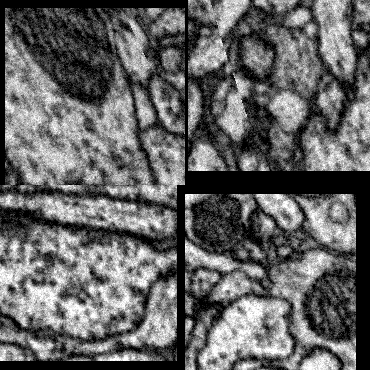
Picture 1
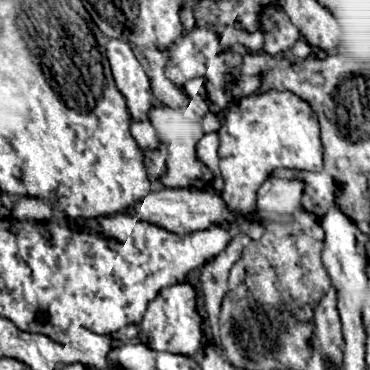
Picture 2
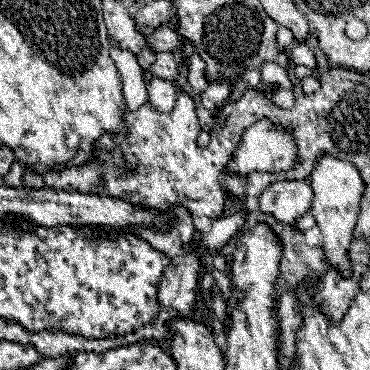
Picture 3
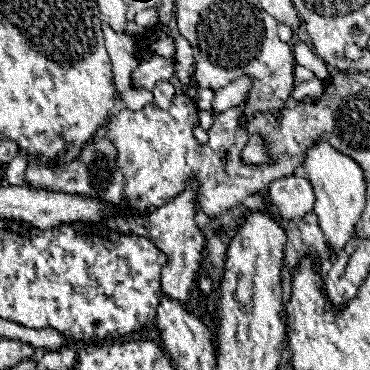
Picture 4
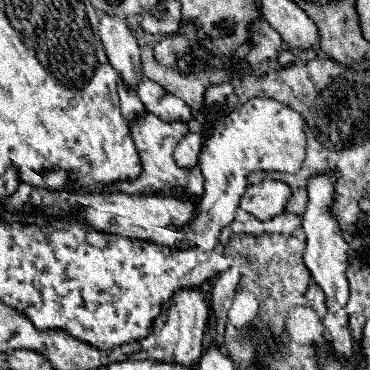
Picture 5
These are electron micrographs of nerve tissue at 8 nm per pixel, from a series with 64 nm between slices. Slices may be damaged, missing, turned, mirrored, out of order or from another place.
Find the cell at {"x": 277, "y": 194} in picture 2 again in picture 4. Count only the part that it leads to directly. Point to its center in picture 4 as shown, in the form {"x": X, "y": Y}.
{"x": 293, "y": 196}

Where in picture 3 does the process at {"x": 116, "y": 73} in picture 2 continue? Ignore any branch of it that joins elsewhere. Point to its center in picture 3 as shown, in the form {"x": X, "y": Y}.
{"x": 122, "y": 28}

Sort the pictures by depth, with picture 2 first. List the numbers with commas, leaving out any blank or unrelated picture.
2, 5, 1, 3, 4

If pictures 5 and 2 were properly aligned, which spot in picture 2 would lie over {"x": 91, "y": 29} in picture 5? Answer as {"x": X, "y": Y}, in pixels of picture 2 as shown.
{"x": 96, "y": 46}

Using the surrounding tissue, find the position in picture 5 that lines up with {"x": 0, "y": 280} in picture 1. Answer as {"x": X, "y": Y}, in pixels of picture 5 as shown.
{"x": 17, "y": 286}

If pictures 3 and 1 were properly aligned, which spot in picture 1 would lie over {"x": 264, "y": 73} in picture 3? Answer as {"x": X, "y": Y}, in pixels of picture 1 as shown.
{"x": 246, "y": 257}

